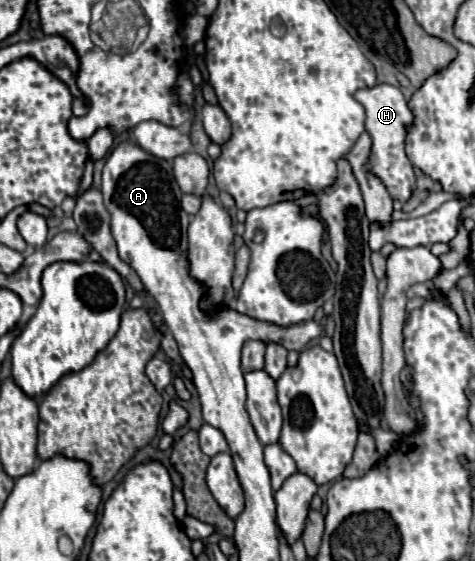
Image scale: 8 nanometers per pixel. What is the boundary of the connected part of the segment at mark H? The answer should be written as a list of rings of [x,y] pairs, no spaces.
[[[378,83],[374,87],[366,87],[362,91],[356,91],[354,97],[366,109],[366,131],[372,137],[372,155],[370,155],[372,171],[374,171],[374,175],[378,175],[382,179],[382,183],[390,191],[392,199],[398,199],[404,203],[412,195],[412,187],[416,183],[412,163],[408,161],[408,157],[404,153],[406,131],[414,119],[412,111],[408,109],[408,103],[406,103],[402,91],[394,85],[388,85],[388,83]]]

